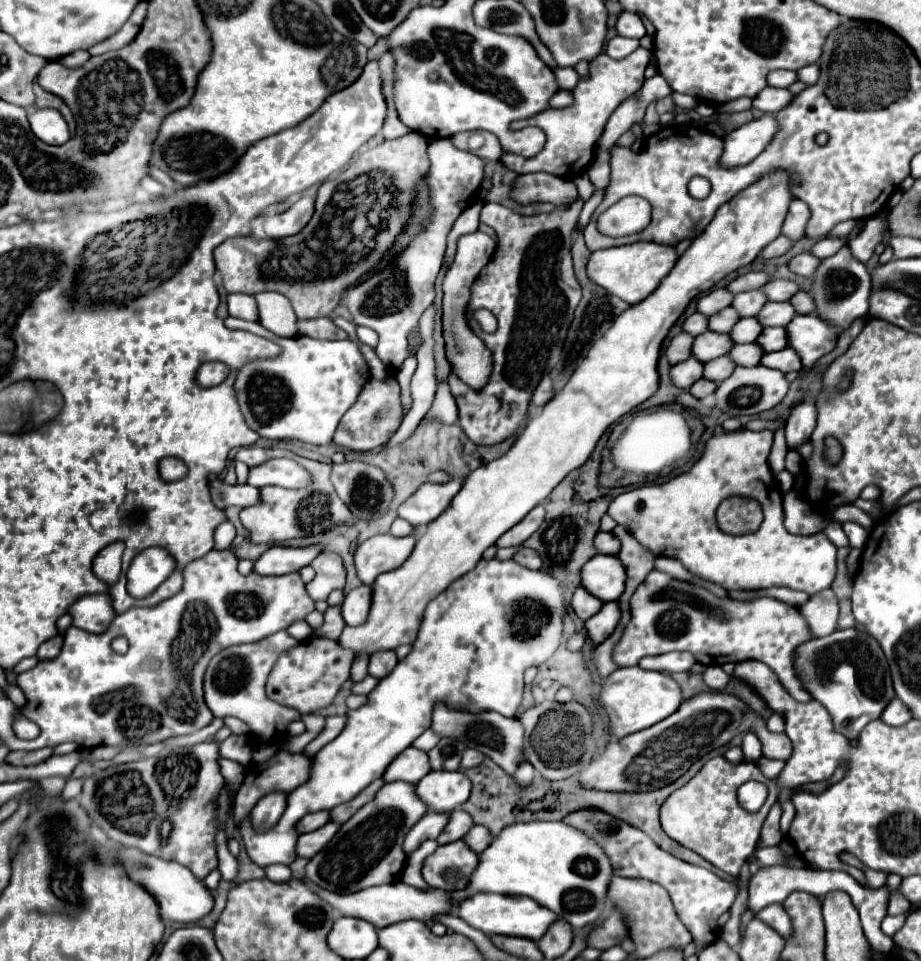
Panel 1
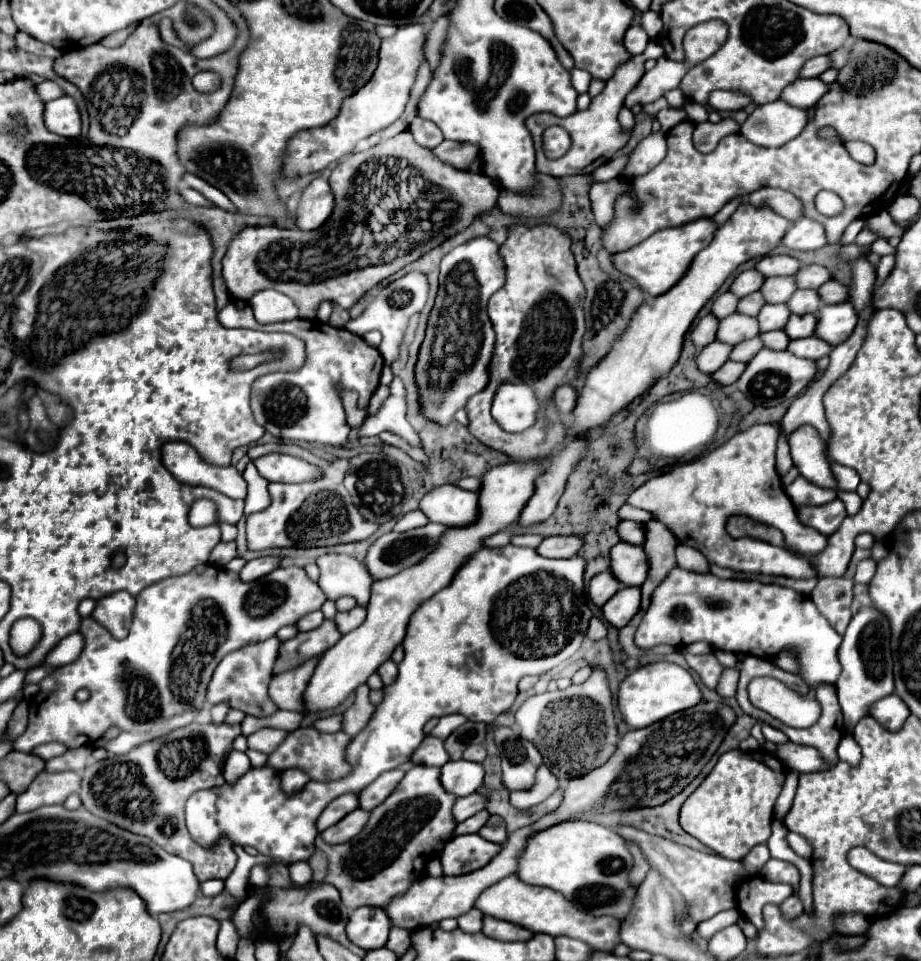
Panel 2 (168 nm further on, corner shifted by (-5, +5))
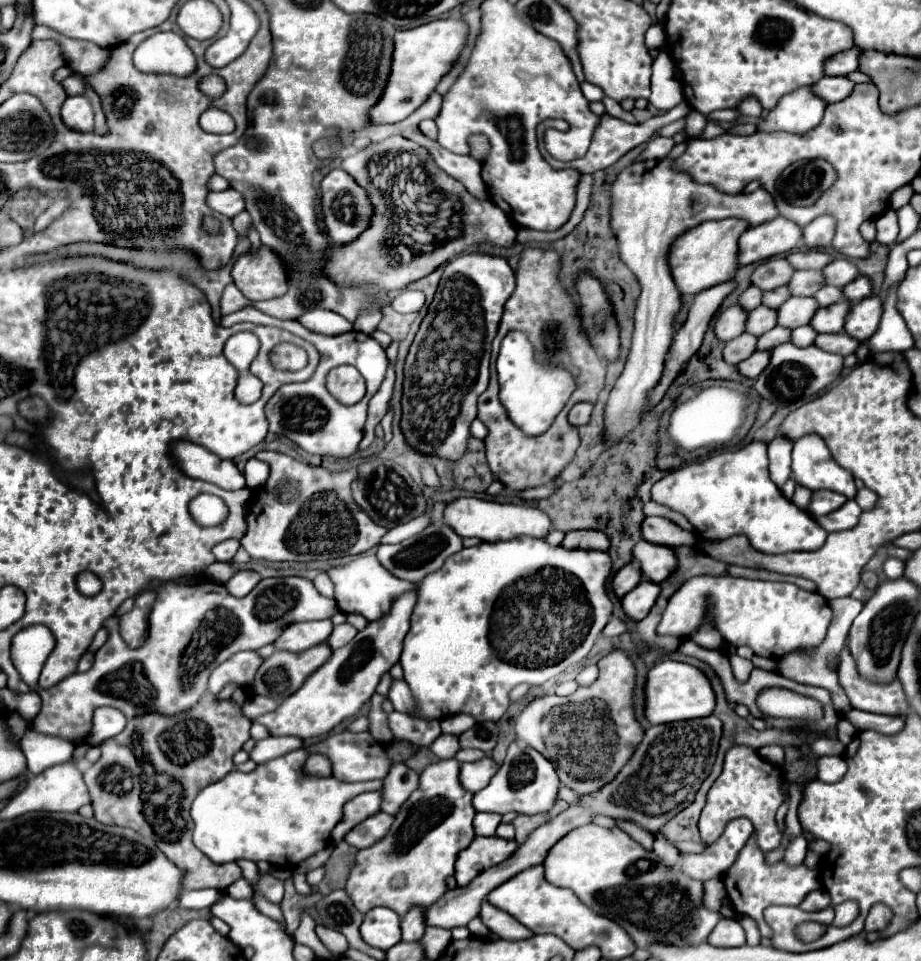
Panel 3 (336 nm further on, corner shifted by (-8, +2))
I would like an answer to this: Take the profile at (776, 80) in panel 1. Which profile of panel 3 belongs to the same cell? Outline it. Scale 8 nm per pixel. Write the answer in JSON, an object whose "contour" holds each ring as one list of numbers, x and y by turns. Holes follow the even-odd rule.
{"contour":[[854,45,826,63,826,75,848,75,860,67,860,49]]}

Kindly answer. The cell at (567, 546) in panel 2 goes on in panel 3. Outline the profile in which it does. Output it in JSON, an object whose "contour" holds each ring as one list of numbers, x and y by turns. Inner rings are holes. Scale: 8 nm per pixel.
{"contour":[[582,529,582,531,570,531,566,533,566,539,562,541,564,547,580,547,580,549,602,549,606,551,610,547,608,535,594,529]]}

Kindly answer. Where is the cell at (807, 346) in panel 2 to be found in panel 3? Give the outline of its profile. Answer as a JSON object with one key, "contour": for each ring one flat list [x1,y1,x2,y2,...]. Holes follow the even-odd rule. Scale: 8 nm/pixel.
{"contour":[[844,331,840,333,826,333,826,335,818,335,816,339,816,345,818,347,824,347,824,351,832,351,832,353,838,353,838,355,850,355,854,353,862,341,850,337,850,335,844,335]]}

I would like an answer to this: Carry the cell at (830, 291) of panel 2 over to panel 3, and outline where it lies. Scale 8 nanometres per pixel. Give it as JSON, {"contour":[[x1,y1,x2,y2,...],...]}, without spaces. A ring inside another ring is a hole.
{"contour":[[860,275,860,277,856,277,852,283,848,283,844,287,844,295,848,295,848,299,862,301,862,299,872,295,872,281,866,275]]}

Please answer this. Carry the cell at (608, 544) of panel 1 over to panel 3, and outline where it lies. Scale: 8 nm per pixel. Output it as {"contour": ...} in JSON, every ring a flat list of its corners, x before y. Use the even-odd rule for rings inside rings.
{"contour":[[646,517,642,527,642,537,650,543,660,543,668,547,680,547,680,545,692,545,696,543,694,533,684,531,676,523,672,523,666,517]]}

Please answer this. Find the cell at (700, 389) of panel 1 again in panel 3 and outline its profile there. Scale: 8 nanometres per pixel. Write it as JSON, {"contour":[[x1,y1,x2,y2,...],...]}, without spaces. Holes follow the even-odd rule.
{"contour":[[756,351,744,363,740,363,740,373,744,377,758,377,770,363,770,351]]}

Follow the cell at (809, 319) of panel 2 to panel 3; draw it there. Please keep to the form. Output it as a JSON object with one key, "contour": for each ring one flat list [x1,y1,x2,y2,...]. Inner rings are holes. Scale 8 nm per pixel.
{"contour":[[840,301,836,305,828,305,828,307,822,307,814,319,812,319,812,327,818,331,818,333,838,333,842,331,844,327,844,321,846,321,846,315,850,311,850,301]]}

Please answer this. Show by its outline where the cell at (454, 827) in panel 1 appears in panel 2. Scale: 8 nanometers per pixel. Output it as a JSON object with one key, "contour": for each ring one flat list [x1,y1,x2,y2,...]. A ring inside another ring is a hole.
{"contour":[[481,810,481,812,477,812,477,814,473,814,471,818,467,818,465,822,461,822,461,824,457,824,457,828,453,830,453,836,461,836,461,834,475,834,485,822,487,822,487,818,489,818,489,812,485,812,485,810]]}

